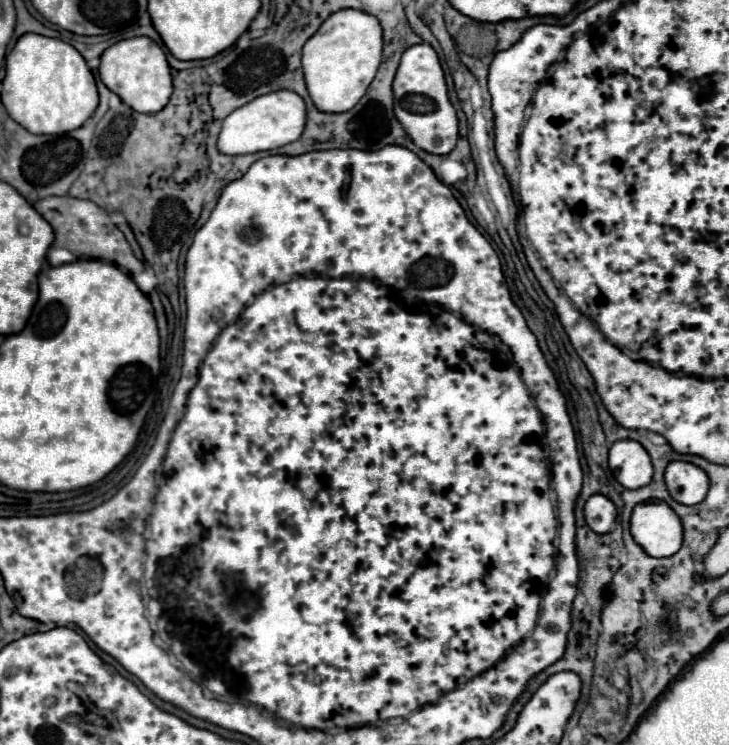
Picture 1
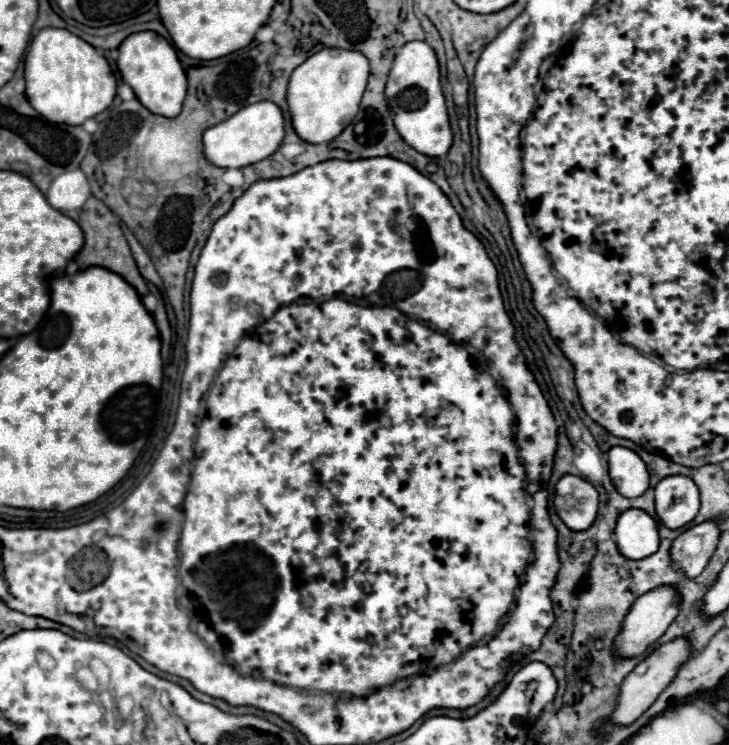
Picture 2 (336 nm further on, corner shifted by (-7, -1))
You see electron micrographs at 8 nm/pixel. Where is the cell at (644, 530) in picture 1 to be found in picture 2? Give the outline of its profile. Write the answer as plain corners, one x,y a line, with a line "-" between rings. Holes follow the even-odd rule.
626,510
620,514
614,538
620,554
630,560
642,560
658,552
660,534
656,520
644,510

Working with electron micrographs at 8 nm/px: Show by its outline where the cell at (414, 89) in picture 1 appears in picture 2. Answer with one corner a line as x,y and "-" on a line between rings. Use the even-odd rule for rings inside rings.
414,40
414,42
406,42
400,48
388,76
386,100
392,110
392,118
398,134
414,150
420,150
420,154
428,154
432,158
440,158
448,154
452,146
452,130
450,130
446,100
440,86
438,58
428,42

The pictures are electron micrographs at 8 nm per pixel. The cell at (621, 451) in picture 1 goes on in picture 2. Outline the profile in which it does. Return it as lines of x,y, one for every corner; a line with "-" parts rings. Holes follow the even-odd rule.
614,446
608,452
610,478
616,490
626,498
636,498
648,490
648,470
642,458
624,446

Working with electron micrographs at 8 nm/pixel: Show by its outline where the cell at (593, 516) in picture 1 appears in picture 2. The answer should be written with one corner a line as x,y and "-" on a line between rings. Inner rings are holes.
564,476
556,484
554,508
570,530
586,530
598,514
598,490
580,476

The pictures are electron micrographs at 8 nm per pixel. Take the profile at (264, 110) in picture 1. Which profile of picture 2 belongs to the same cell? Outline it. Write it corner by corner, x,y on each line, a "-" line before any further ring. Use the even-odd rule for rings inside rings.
256,102
204,132
204,156
220,168
244,168
272,156
284,140
284,116
274,102

